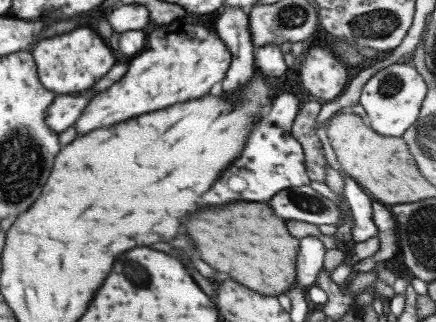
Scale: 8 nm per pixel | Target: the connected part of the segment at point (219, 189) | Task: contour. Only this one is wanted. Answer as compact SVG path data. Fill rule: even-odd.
M293 89L282 91L275 97L271 107L253 125L240 156L228 165L222 172L222 177L218 177L218 181L210 187L210 191L202 195L200 207L224 205L232 201L267 202L275 193L284 189L309 186L303 151L291 134L292 120L296 117L301 102L301 95ZM230 181L236 181L236 185L230 185Z

